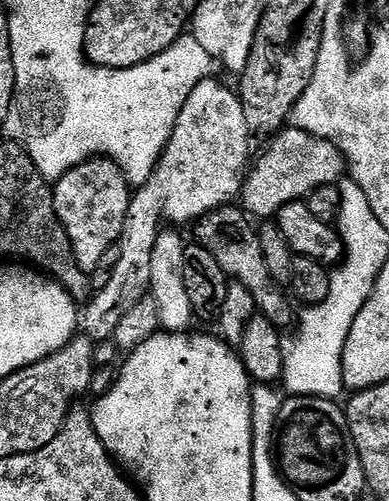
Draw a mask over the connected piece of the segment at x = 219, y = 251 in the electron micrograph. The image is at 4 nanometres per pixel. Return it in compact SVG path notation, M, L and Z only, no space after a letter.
M229 204L206 213L199 217L193 224L193 240L195 244L204 247L206 251L216 257L216 263L220 264L226 275L240 282L250 291L257 310L279 329L293 324L295 313L292 313L291 302L285 299L280 291L281 286L276 284L268 271L268 265L263 259L257 228L247 217L245 210L239 206Z

